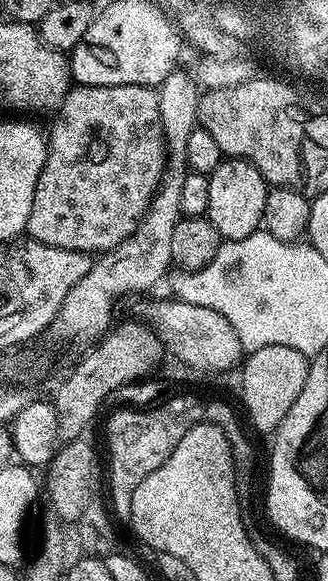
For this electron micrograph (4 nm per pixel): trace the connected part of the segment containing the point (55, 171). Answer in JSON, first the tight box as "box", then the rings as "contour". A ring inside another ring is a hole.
{"box":[26,85,164,253],"contour":[[[105,85],[104,87],[80,87],[72,86],[63,99],[62,105],[57,108],[54,116],[55,124],[49,131],[47,145],[47,160],[41,169],[41,177],[37,181],[37,189],[33,193],[33,209],[29,209],[29,221],[26,234],[32,239],[41,241],[45,245],[53,245],[57,249],[73,249],[74,251],[86,251],[88,253],[106,253],[113,250],[121,241],[125,241],[135,232],[135,226],[139,224],[147,211],[148,204],[155,194],[155,186],[163,171],[164,140],[161,123],[161,115],[158,111],[159,93],[156,88],[145,85]]]}

